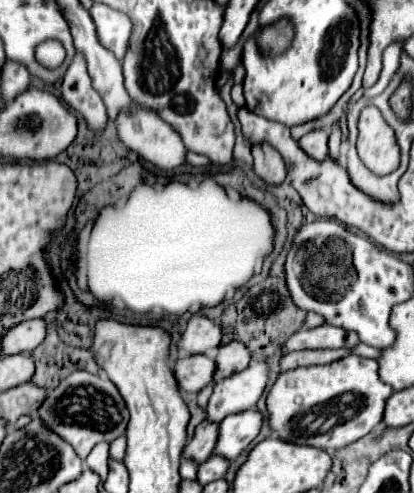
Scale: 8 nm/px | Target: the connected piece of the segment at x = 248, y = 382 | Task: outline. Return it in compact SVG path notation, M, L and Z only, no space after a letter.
M252 362L244 372L214 384L214 392L206 406L206 420L220 422L230 414L250 410L262 396L268 380L268 368L262 362Z

